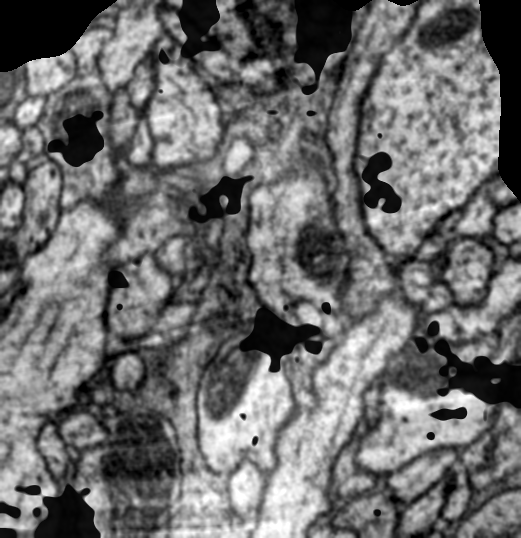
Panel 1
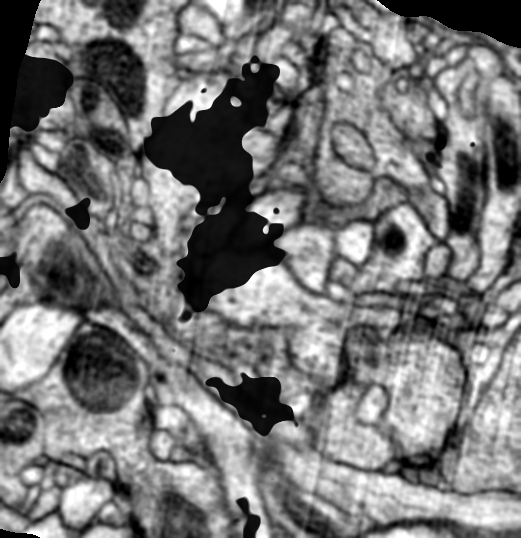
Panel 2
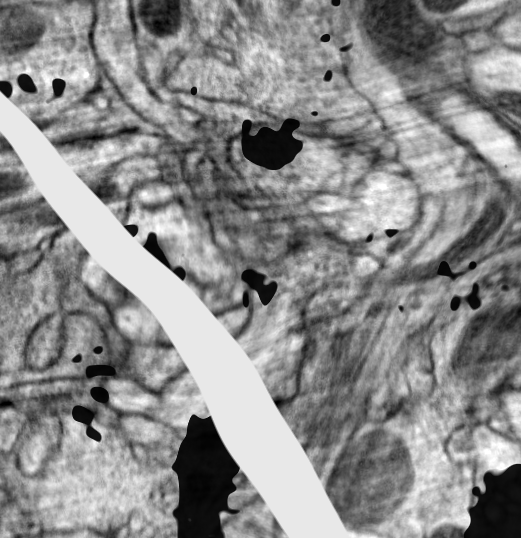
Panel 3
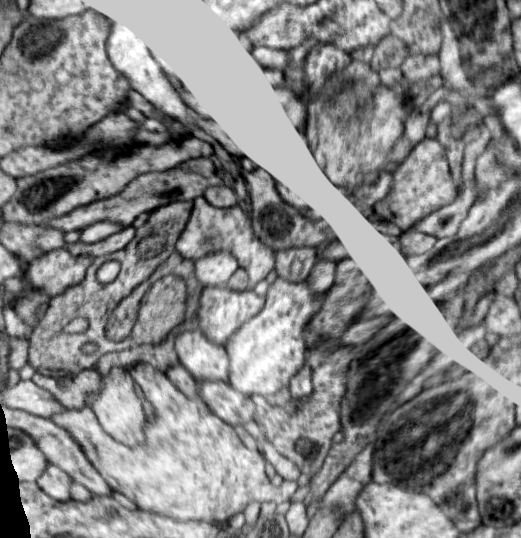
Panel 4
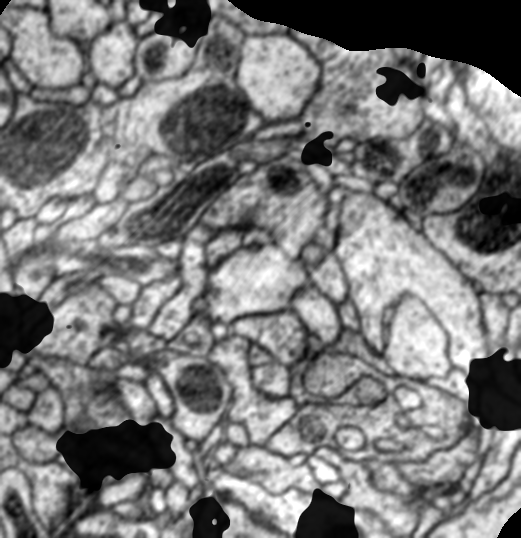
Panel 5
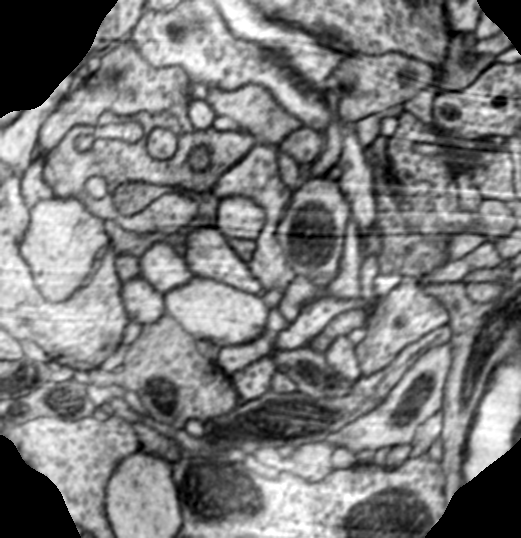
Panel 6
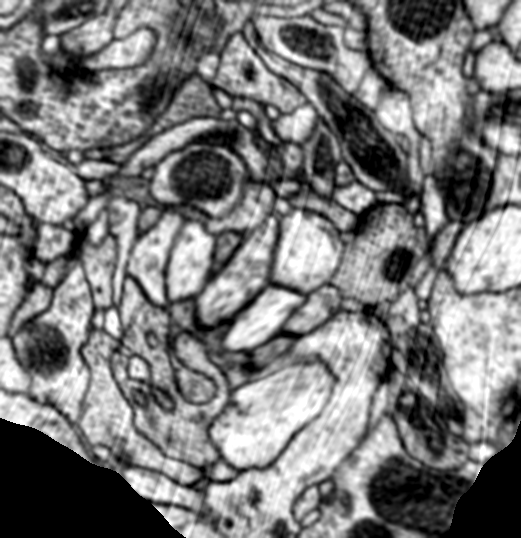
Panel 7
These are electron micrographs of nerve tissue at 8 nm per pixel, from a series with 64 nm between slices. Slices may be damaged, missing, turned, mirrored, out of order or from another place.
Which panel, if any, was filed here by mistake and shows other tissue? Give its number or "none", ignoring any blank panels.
1

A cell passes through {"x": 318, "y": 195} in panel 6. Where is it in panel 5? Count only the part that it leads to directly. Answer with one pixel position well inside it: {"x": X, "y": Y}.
{"x": 203, "y": 393}

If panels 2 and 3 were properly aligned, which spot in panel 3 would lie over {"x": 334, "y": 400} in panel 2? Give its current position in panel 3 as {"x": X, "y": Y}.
{"x": 352, "y": 236}

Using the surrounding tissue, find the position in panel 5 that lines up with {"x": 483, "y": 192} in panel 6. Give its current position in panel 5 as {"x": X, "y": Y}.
{"x": 52, "y": 467}

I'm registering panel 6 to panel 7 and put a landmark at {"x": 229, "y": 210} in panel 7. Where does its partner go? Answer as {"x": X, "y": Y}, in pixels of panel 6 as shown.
{"x": 272, "y": 252}

